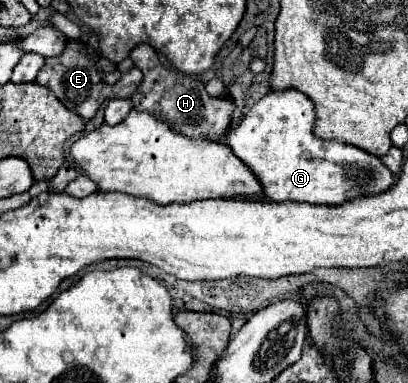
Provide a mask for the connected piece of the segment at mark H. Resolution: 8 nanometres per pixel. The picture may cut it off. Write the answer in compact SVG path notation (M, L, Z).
M140 43L132 49L130 59L134 65L142 71L144 79L138 85L138 91L130 95L132 109L146 111L150 115L156 115L156 119L162 119L166 125L170 125L176 133L186 135L190 139L206 139L206 141L220 141L230 127L232 115L236 111L236 105L232 99L224 97L210 97L204 89L204 83L198 77L190 77L184 73L176 73L160 63L156 59L156 51Z

